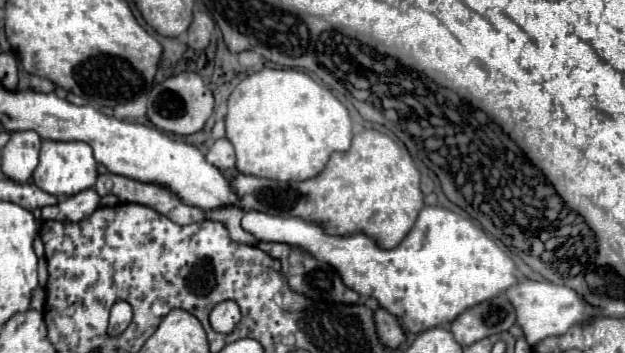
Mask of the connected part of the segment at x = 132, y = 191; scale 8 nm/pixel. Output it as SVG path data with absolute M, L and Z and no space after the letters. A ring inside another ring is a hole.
M114 173L100 175L96 185L94 185L94 191L102 197L112 193L122 203L140 203L140 205L152 207L178 225L190 225L190 223L204 219L202 209L184 205L174 193L162 189L160 185L140 183L140 181L122 177L122 175L114 175Z

